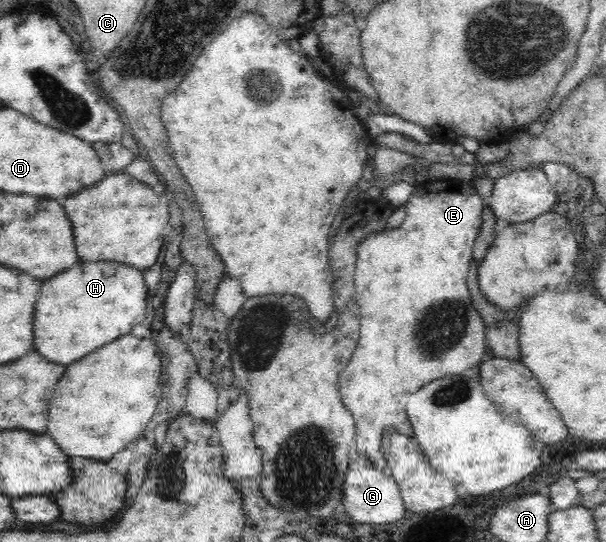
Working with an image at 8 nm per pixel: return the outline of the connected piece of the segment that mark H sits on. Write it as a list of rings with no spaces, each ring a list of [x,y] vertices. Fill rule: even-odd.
[[[78,262],[40,288],[34,316],[36,350],[56,364],[72,364],[106,342],[128,334],[146,314],[149,288],[143,271],[120,262]]]

